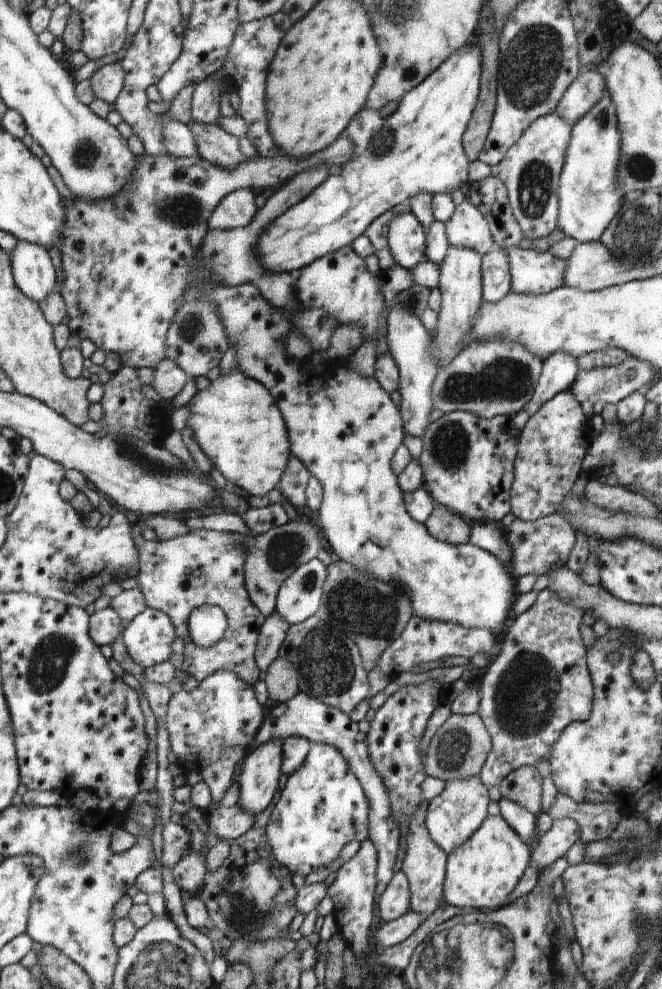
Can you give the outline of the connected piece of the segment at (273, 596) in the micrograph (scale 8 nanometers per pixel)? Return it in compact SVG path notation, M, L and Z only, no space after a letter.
M289 521L285 525L274 527L268 532L254 536L254 546L245 548L245 587L253 605L266 617L277 610L277 594L281 586L298 565L304 565L316 556L320 550L318 530L311 523Z

